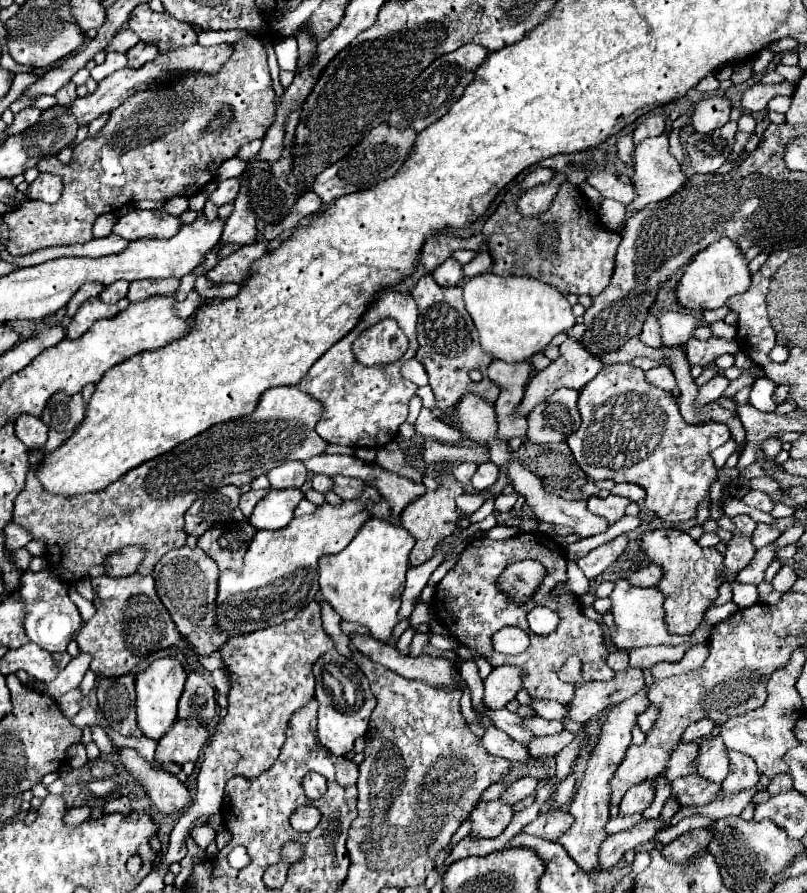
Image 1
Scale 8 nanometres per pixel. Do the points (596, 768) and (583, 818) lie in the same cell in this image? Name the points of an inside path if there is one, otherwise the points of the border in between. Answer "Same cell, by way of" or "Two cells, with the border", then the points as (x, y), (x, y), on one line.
Same cell, by way of (591, 796)

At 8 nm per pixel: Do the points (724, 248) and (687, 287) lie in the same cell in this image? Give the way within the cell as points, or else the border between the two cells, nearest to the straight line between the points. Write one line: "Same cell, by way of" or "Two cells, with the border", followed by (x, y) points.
Same cell, by way of (704, 267)

